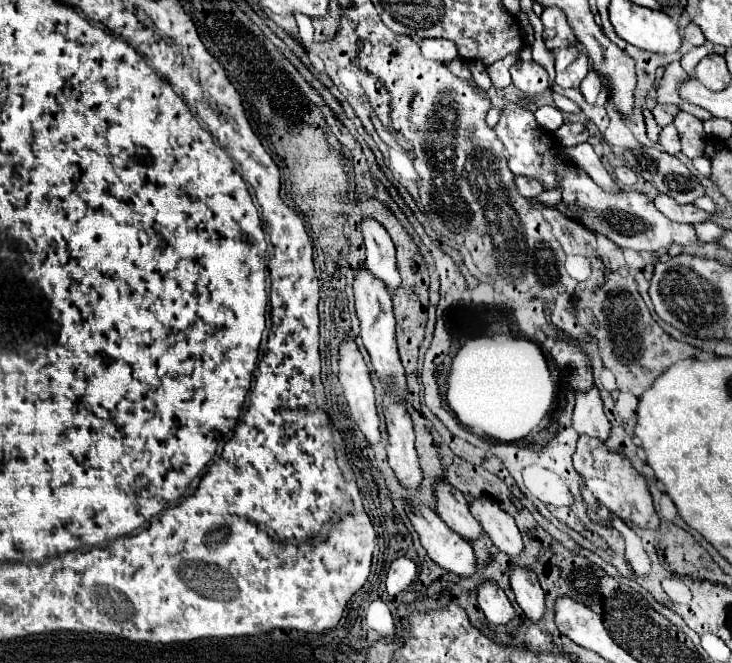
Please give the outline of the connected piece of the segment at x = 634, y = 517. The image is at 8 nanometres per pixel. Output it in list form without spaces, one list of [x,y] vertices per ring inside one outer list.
[[[581,436],[577,442],[577,452],[573,454],[573,466],[583,478],[585,488],[595,496],[595,500],[603,508],[611,512],[611,516],[617,516],[645,530],[659,530],[659,516],[653,508],[647,482],[637,470],[631,468],[625,456],[617,456],[615,452],[609,452],[605,444],[601,444],[601,440]]]

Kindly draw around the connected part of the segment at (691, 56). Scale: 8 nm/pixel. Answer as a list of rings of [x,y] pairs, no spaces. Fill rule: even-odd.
[[[703,44],[703,46],[695,46],[695,48],[691,48],[691,50],[687,50],[687,52],[683,54],[683,58],[681,58],[681,66],[685,68],[685,72],[687,72],[689,76],[693,76],[693,70],[695,70],[697,62],[703,60],[707,54],[711,54],[707,44]]]

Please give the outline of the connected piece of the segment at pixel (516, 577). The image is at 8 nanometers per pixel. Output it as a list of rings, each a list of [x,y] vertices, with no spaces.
[[[513,566],[511,568],[511,588],[515,592],[517,604],[523,608],[525,616],[531,622],[539,622],[545,616],[545,594],[537,582],[537,576],[527,570]]]

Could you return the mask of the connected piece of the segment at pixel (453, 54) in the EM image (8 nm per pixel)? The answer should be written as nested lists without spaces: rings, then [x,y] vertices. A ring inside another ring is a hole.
[[[439,38],[439,40],[423,40],[421,42],[421,54],[429,60],[437,60],[437,62],[451,62],[453,58],[457,58],[457,48],[451,40]]]

